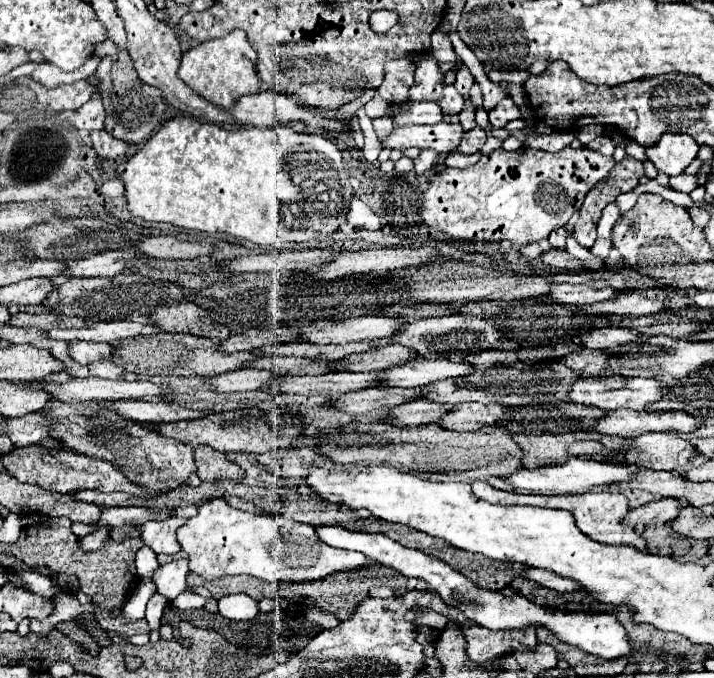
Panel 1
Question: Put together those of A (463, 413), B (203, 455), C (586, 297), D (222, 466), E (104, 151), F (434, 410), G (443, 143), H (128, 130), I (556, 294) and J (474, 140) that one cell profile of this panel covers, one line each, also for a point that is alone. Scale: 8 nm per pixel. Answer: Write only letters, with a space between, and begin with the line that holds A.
A
B D
C I
E
F
G
H
J

